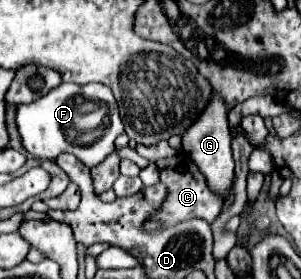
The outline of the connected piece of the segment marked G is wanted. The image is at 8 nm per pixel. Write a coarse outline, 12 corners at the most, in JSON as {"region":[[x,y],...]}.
{"region":[[213,100],[183,134],[183,152],[209,188],[233,180],[227,108]]}

